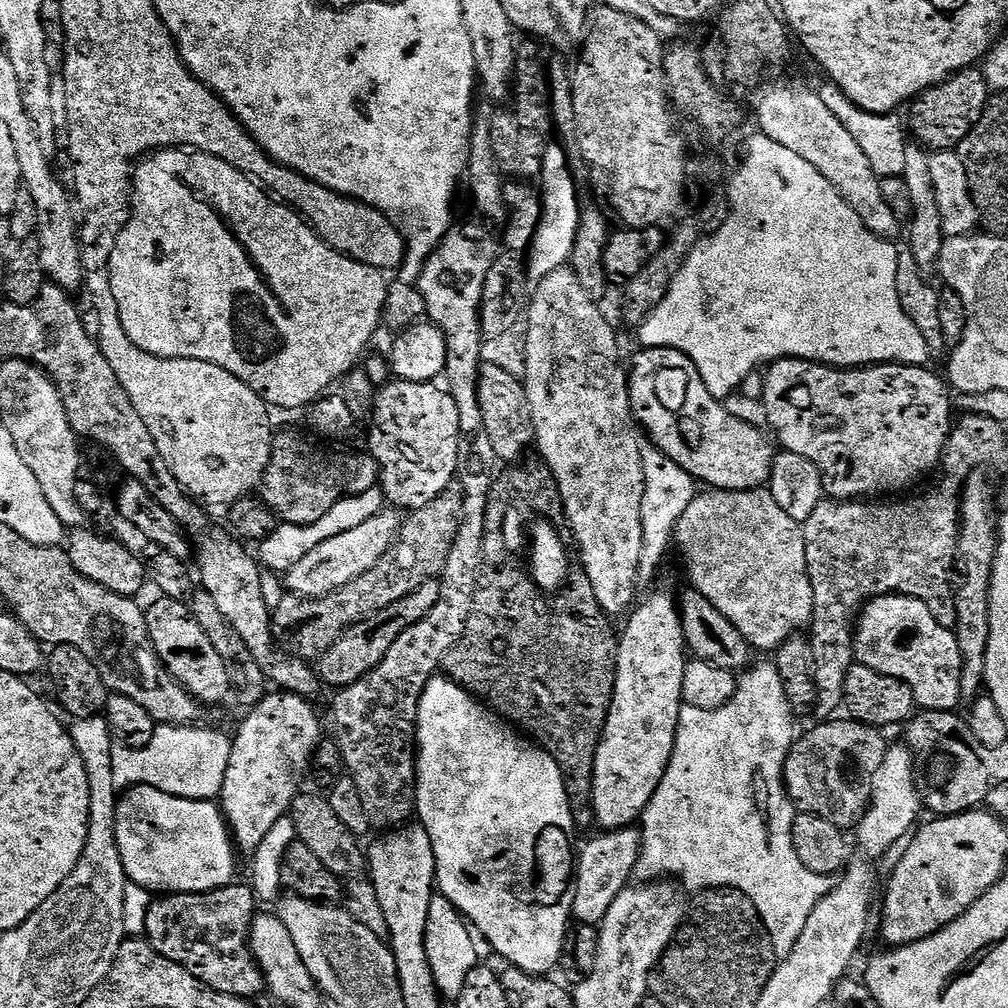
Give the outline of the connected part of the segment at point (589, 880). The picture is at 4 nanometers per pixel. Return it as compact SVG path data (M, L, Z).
M635 827L614 828L599 833L584 849L579 849L575 861L573 917L582 924L599 926L606 918L606 910L614 906L614 898L623 888L629 887L636 871L636 863L640 857L640 833Z

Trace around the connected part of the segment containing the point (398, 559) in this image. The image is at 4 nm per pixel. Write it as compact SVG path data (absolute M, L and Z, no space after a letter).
M454 482L445 492L438 494L438 498L434 502L409 511L406 519L401 523L392 547L388 549L388 553L370 570L366 570L366 574L354 578L354 582L334 590L329 596L320 596L316 600L309 600L306 596L281 595L271 609L272 627L279 643L281 645L288 644L284 645L287 651L298 657L299 660L319 661L320 657L330 650L330 646L334 646L334 642L338 642L338 638L342 638L342 634L346 630L350 630L363 620L379 617L382 610L394 606L394 602L398 602L402 598L406 598L406 594L418 590L418 586L422 586L422 582L437 579L450 558L450 546L454 546L454 538L458 534L458 526L460 525L463 501L464 495L459 483Z

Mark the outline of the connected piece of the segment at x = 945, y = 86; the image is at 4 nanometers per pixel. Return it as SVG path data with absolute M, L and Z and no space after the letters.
M976 66L963 68L941 84L935 84L933 88L921 92L911 101L907 109L909 112L908 116L906 115L906 124L914 140L916 135L917 145L932 152L947 152L960 146L956 144L971 137L974 126L982 118L989 99L990 89L983 71Z

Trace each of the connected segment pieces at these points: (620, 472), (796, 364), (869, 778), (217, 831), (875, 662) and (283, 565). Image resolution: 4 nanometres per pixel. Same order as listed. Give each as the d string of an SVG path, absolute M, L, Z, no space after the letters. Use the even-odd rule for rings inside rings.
M571 267L558 268L537 283L526 309L528 333L524 336L522 379L536 427L534 448L540 451L539 459L553 472L561 488L563 519L568 520L572 536L580 547L580 560L584 563L581 564L582 571L588 575L588 584L594 586L594 598L600 611L610 618L617 618L623 617L637 599L636 575L644 545L644 471L640 453L642 436L634 423L628 373L625 365L620 365L616 332L611 322L600 313L600 308Z
M776 360L773 364L767 365L766 371L763 373L764 376L764 393L762 393L762 399L766 406L766 418L768 419L768 428L770 429L771 435L778 441L780 439L779 447L785 452L793 452L794 454L802 454L802 458L810 458L810 462L814 462L814 466L818 466L818 470L822 474L822 482L824 483L824 491L831 499L834 500L858 500L861 498L876 498L879 492L896 492L892 494L900 494L903 488L911 486L915 480L920 480L932 467L941 463L944 455L944 447L948 441L949 434L952 433L952 425L954 423L954 396L950 391L949 385L946 383L943 375L935 376L931 372L931 367L928 366L917 366L914 364L869 364L867 366L857 366L855 368L838 368L831 364L817 364L815 360Z
M851 718L840 719L825 719L809 736L793 743L784 763L784 788L797 813L818 814L834 826L852 830L868 812L874 774L878 774L890 744L884 741L881 729Z
M138 784L117 799L116 841L129 881L153 894L213 892L235 877L234 841L223 811L211 800L187 800Z
M873 596L860 610L854 629L854 643L855 663L870 666L870 670L878 670L878 674L898 678L908 685L913 701L921 709L950 712L959 709L959 704L962 704L962 654L958 650L955 631L946 626L938 626L938 618L934 618L934 614L930 614L930 610L922 602L909 596Z
M374 487L366 490L366 494L345 496L343 500L334 505L330 514L326 514L326 518L318 518L318 522L313 524L281 523L274 530L274 534L270 534L266 539L259 541L259 563L267 571L269 568L272 572L286 574L298 562L302 562L302 558L306 558L306 554L310 554L310 550L314 550L314 546L326 542L326 538L334 538L334 534L346 534L346 530L354 530L354 526L362 526L362 522L374 518L379 512L385 511L385 508L386 501L383 491L379 487Z

